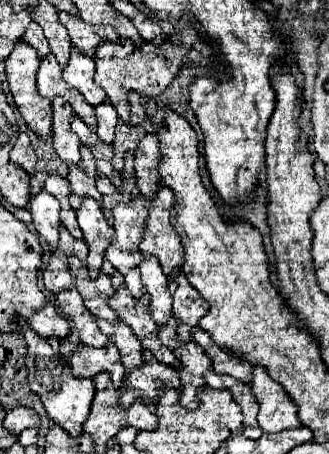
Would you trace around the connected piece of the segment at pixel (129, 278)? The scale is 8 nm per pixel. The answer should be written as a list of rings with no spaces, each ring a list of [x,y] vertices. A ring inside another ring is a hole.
[[[134,197],[130,203],[118,203],[114,207],[114,241],[106,249],[106,259],[118,269],[124,279],[126,287],[130,289],[134,299],[142,299],[144,285],[140,279],[140,263],[142,253],[138,249],[142,241],[142,233],[146,227],[148,209],[144,207],[142,197]]]

